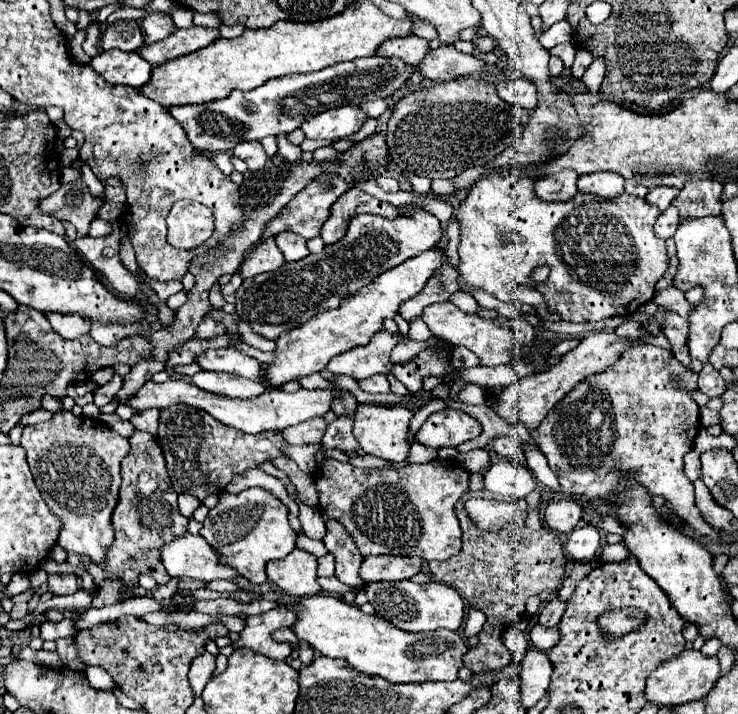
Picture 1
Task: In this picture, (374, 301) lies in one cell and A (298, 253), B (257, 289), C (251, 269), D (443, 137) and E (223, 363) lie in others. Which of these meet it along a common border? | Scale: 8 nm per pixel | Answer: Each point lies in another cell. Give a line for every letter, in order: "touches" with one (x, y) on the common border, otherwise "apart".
A: apart
B: touches (358, 291)
C: apart
D: apart
E: touches (264, 373)

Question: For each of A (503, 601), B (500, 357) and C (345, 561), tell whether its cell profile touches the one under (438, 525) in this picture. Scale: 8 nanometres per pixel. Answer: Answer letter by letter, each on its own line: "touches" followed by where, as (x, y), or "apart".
A: touches (461, 534)
B: apart
C: touches (348, 532)

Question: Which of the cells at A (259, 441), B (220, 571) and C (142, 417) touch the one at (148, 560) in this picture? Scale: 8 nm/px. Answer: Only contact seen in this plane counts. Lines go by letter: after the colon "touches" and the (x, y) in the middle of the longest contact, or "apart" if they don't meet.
A: touches (166, 467)
B: touches (167, 544)
C: touches (147, 433)

